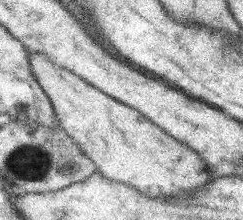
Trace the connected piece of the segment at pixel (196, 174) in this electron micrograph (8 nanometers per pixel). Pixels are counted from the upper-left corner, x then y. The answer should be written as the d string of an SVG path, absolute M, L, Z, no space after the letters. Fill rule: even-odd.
M46 53L31 54L35 77L54 101L60 125L81 144L109 179L131 184L145 195L169 197L198 192L217 178L208 170L201 154L179 142L141 111L121 103L74 71L56 64Z

